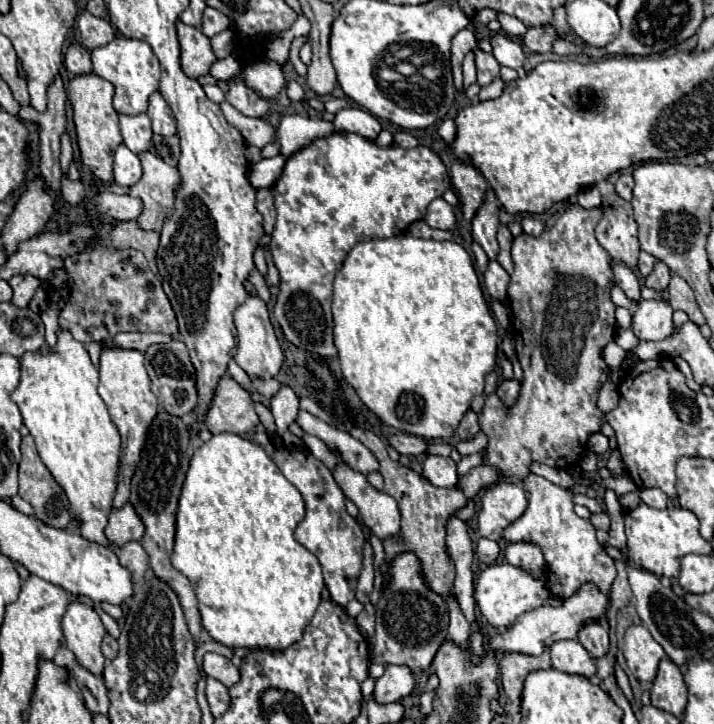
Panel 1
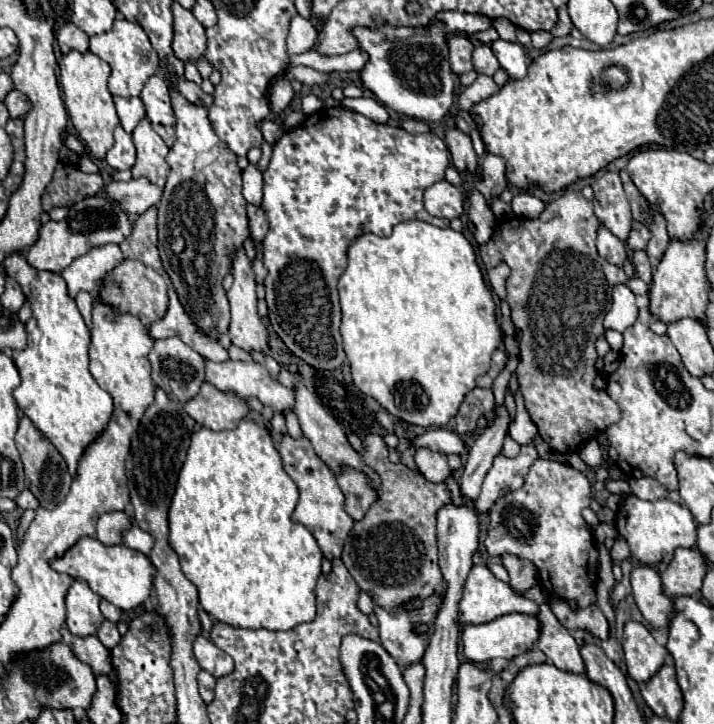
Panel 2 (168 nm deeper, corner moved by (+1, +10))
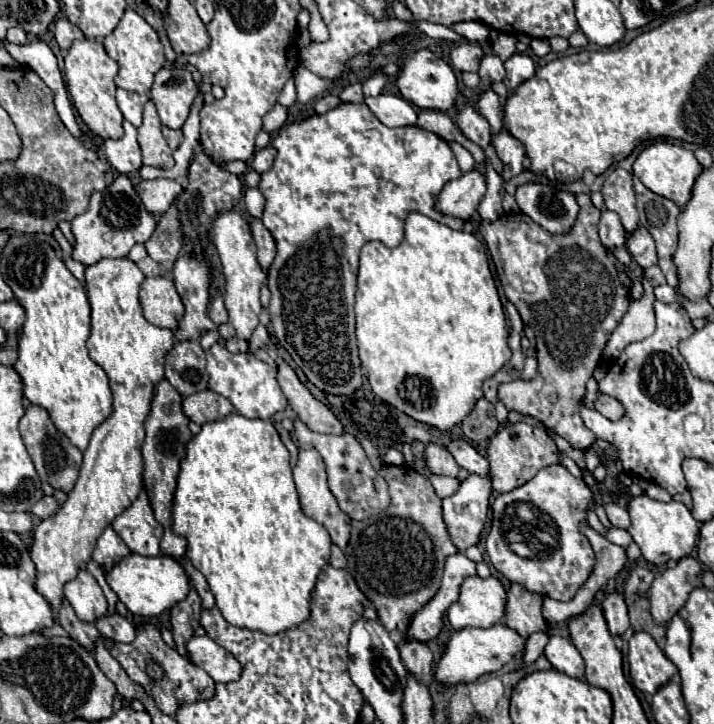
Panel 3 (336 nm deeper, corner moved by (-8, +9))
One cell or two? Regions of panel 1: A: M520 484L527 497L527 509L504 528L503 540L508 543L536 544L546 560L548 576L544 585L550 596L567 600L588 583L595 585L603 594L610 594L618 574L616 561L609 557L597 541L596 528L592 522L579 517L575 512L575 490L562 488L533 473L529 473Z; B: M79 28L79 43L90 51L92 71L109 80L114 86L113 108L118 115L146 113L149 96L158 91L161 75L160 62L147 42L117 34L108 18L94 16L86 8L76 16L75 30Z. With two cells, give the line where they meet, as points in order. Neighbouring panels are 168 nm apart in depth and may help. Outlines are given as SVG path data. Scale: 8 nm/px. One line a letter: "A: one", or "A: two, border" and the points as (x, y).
A: one
B: two, border (117, 34), (105, 45), (89, 50)

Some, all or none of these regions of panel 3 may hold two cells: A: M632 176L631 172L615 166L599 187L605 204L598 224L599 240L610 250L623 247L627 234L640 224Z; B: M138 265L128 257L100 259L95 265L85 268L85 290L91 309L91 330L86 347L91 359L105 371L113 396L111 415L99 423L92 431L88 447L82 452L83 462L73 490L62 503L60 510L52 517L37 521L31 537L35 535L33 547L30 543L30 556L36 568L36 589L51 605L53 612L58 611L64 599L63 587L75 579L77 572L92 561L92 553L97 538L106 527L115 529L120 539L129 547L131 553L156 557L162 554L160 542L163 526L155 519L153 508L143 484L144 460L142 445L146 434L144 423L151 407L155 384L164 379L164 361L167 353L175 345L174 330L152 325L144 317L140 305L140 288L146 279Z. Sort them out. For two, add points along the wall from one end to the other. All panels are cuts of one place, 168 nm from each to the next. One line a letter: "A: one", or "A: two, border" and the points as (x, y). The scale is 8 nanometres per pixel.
A: two, border (605, 208), (613, 210), (618, 215), (627, 233)
B: two, border (143, 486), (134, 501), (110, 525)

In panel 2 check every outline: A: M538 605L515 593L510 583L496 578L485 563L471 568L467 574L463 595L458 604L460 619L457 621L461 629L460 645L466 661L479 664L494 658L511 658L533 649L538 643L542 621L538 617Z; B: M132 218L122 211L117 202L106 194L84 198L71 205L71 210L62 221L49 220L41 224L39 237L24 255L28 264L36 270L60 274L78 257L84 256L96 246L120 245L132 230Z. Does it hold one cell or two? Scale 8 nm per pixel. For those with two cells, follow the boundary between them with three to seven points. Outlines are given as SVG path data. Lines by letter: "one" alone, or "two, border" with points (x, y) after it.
A: two, border (537, 615), (521, 612), (505, 613), (484, 623), (469, 623), (462, 626)
B: one

